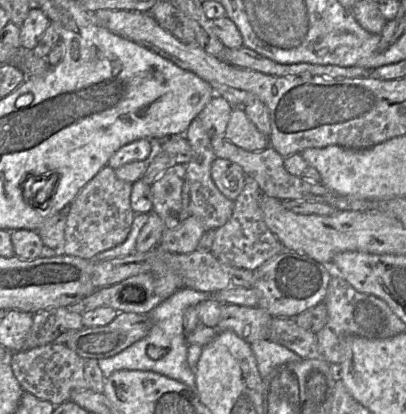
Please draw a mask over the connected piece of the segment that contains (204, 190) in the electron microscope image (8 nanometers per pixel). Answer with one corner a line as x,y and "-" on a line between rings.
198,116
193,119
184,136
193,150
191,161
185,165
190,195
189,214
201,221
205,231
219,228
230,219
234,201
227,199
212,180
211,166
217,157
213,151
211,138
203,128

